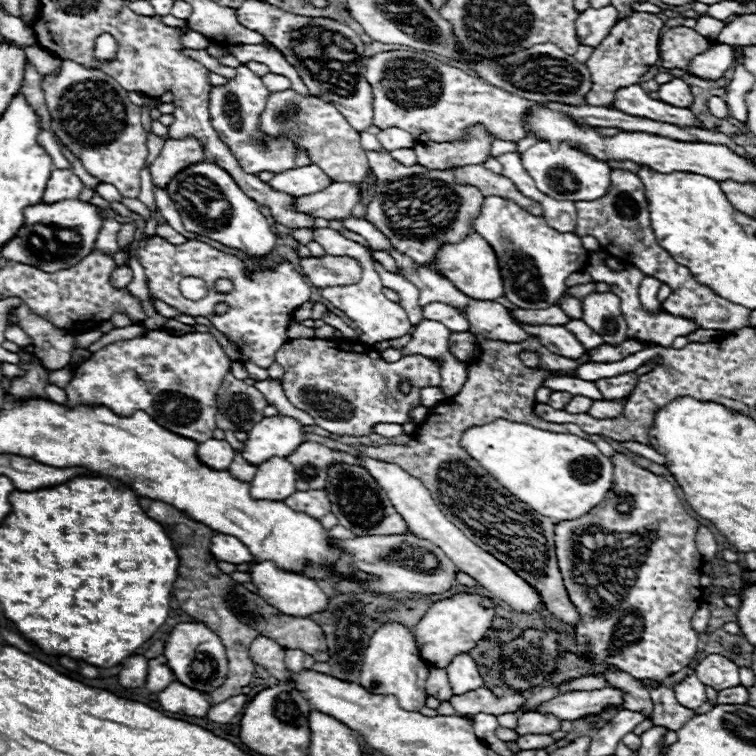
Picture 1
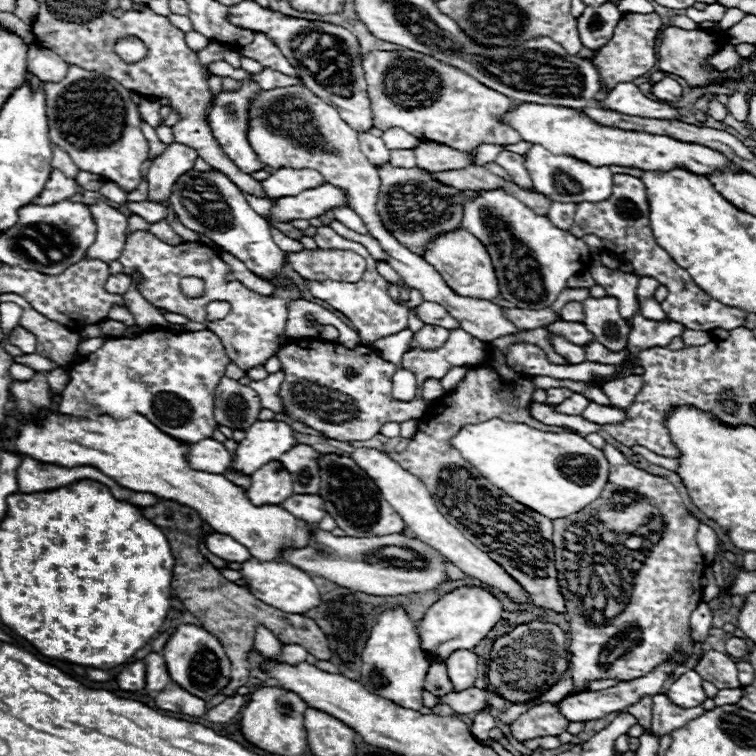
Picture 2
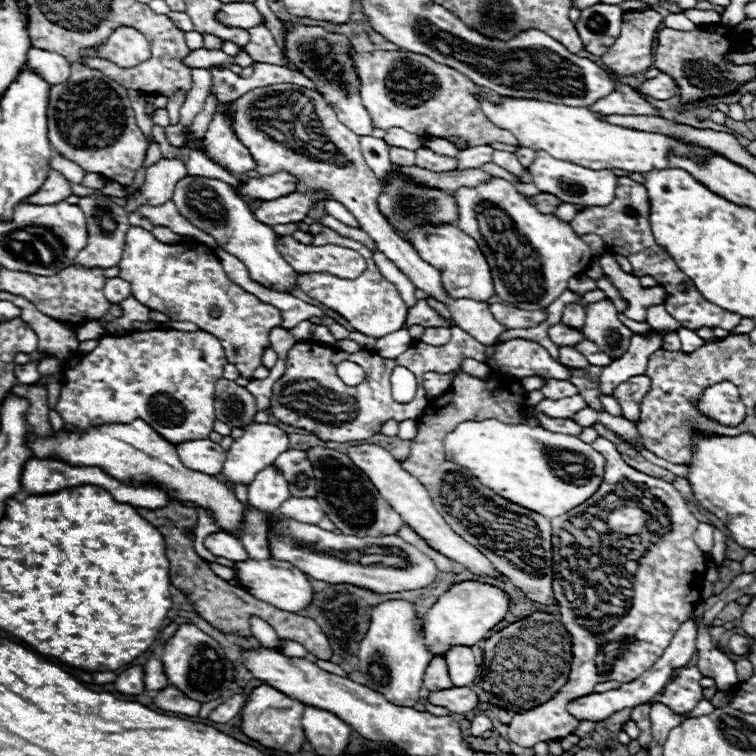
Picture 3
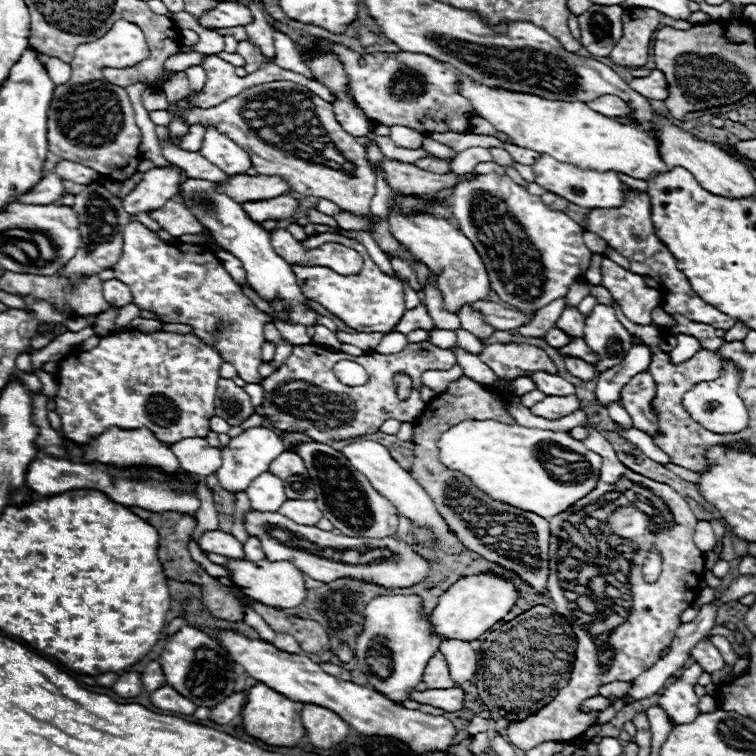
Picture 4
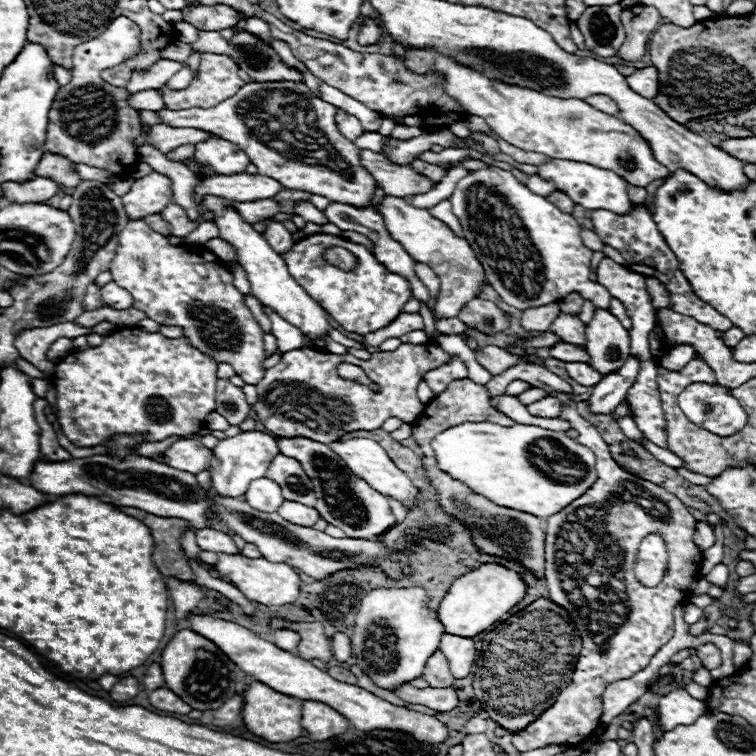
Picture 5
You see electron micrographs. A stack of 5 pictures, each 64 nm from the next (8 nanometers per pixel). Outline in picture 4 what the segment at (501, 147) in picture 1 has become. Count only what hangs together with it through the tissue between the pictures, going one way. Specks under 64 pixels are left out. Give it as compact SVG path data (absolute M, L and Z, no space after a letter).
M468 148L468 150L460 152L460 154L452 160L450 174L464 176L464 174L468 174L468 172L474 172L474 166L476 166L478 162L492 162L492 156L490 156L488 148Z

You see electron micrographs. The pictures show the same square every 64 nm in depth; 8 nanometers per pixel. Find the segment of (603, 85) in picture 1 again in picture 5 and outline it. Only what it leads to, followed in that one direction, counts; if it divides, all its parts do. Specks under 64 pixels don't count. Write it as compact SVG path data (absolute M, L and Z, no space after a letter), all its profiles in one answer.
M630 6L622 12L622 24L626 30L626 40L618 50L618 56L628 62L636 62L644 56L650 34L660 24L660 12L652 6Z

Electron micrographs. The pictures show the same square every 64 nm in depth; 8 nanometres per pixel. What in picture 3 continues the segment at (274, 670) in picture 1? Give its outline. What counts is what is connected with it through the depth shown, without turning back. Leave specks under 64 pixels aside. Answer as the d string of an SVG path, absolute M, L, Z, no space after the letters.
M258 616L252 618L252 620L250 620L250 630L252 630L252 634L258 638L258 642L260 642L262 646L268 646L268 648L276 648L276 650L278 650L280 638L276 636L276 632L274 632L264 620L260 620Z

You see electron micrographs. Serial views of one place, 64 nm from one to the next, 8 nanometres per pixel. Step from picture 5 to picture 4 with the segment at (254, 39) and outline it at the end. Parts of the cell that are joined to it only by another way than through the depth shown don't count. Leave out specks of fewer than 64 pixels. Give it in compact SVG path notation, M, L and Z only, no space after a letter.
M244 40L244 42L238 42L238 48L236 48L236 54L240 54L244 60L246 60L246 72L252 74L260 68L260 64L268 64L268 62L274 62L270 58L264 58L262 50L258 46L254 46L250 40Z

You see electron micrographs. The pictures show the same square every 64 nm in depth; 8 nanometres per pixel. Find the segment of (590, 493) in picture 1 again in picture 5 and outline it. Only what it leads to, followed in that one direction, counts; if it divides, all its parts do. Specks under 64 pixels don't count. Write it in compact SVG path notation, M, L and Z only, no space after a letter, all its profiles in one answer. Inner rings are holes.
M466 422L438 434L432 440L432 450L438 468L442 472L448 472L450 476L456 476L456 480L464 482L468 488L472 488L472 492L492 500L498 506L512 508L518 512L528 512L538 518L548 518L560 512L572 500L576 500L584 490L588 490L596 480L596 470L594 470L596 456L588 448L568 438L564 432L552 432L540 426L526 426L526 424L500 426L492 422ZM538 438L550 438L560 442L560 446L568 454L574 454L578 462L586 466L586 476L576 484L564 484L548 478L536 464L530 462L532 454L528 452L528 446L532 446L534 440Z

